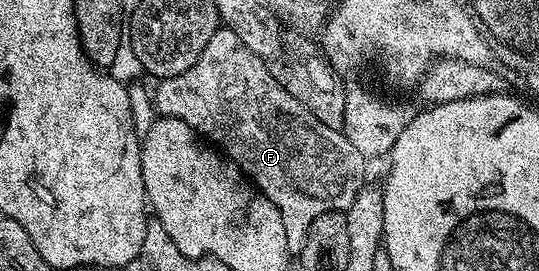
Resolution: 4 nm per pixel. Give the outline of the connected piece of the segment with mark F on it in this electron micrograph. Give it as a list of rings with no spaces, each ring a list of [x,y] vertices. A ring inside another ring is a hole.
[[[219,26],[216,34],[212,34],[212,38],[208,38],[208,46],[204,46],[200,58],[196,58],[196,62],[192,66],[188,66],[188,70],[184,70],[184,74],[165,77],[159,83],[153,96],[154,107],[158,116],[171,116],[180,118],[180,122],[186,122],[193,132],[221,149],[233,163],[242,169],[254,187],[266,195],[268,202],[272,202],[272,206],[276,206],[276,210],[280,210],[280,218],[284,221],[284,238],[288,238],[288,250],[292,254],[297,254],[302,251],[304,246],[308,226],[312,226],[312,222],[316,222],[316,218],[320,218],[320,214],[346,212],[352,206],[352,202],[356,202],[356,194],[360,194],[360,190],[367,183],[366,164],[368,164],[368,160],[367,157],[360,154],[360,150],[356,150],[356,146],[352,146],[352,142],[348,142],[345,132],[337,132],[332,130],[332,126],[324,126],[324,122],[320,122],[320,118],[316,118],[316,114],[312,114],[300,101],[292,98],[292,94],[288,94],[288,90],[284,90],[284,86],[274,76],[271,65],[266,64],[269,63],[263,57],[252,54],[252,50],[248,50],[248,46],[244,46],[244,42],[240,42],[240,38],[236,38],[236,34],[232,34],[230,28]]]

